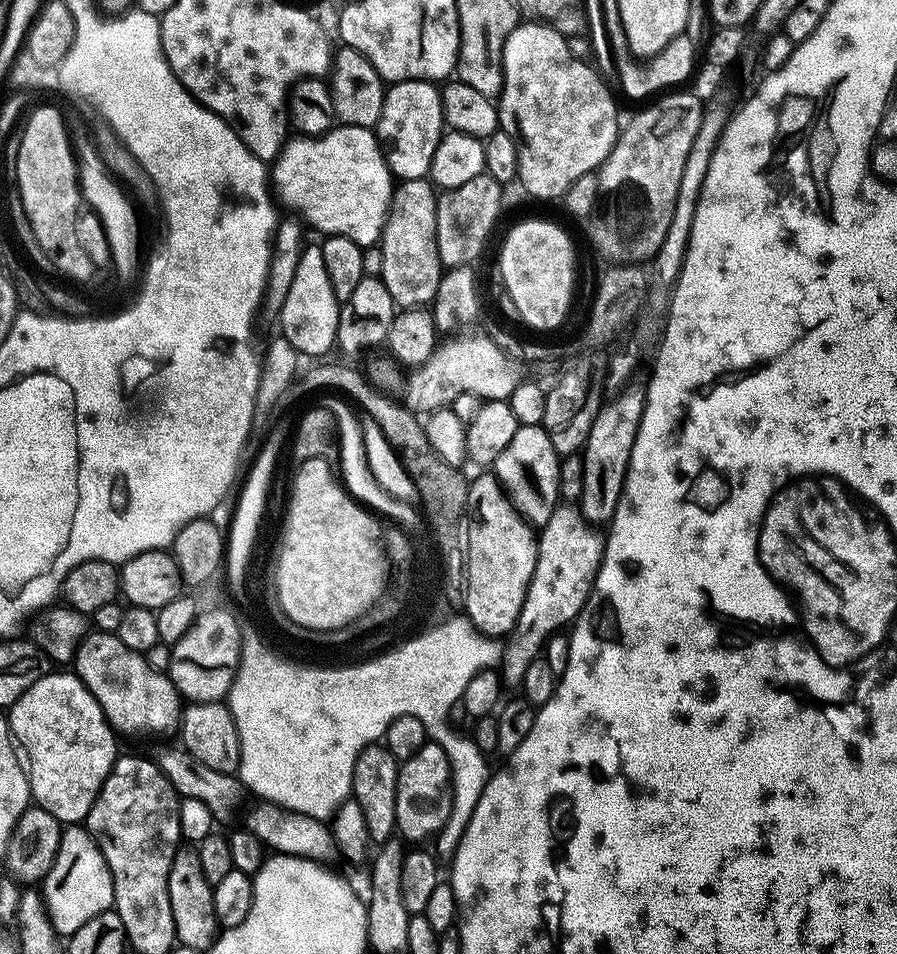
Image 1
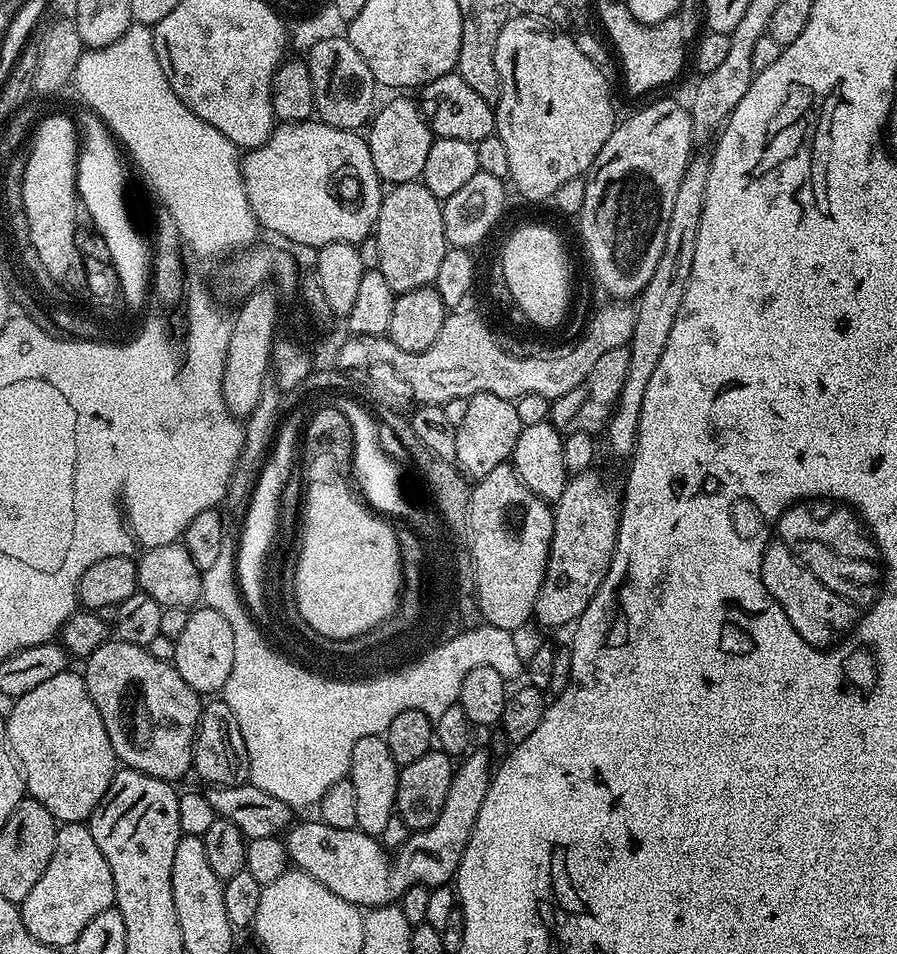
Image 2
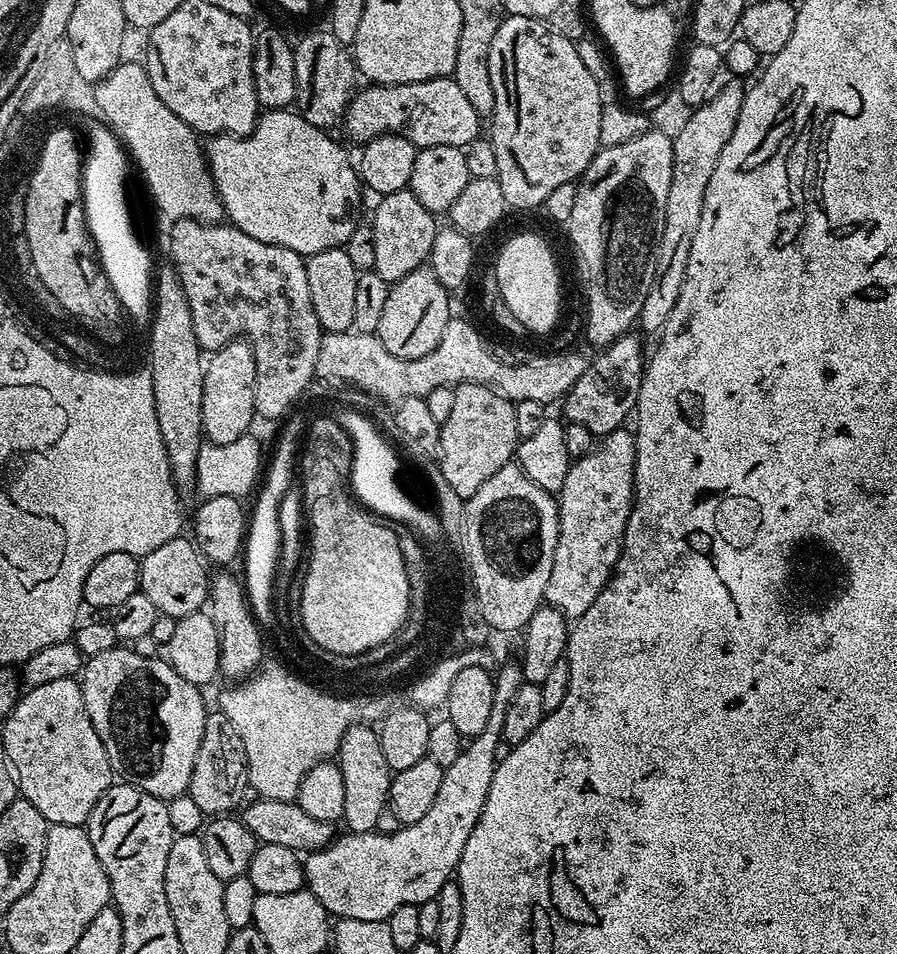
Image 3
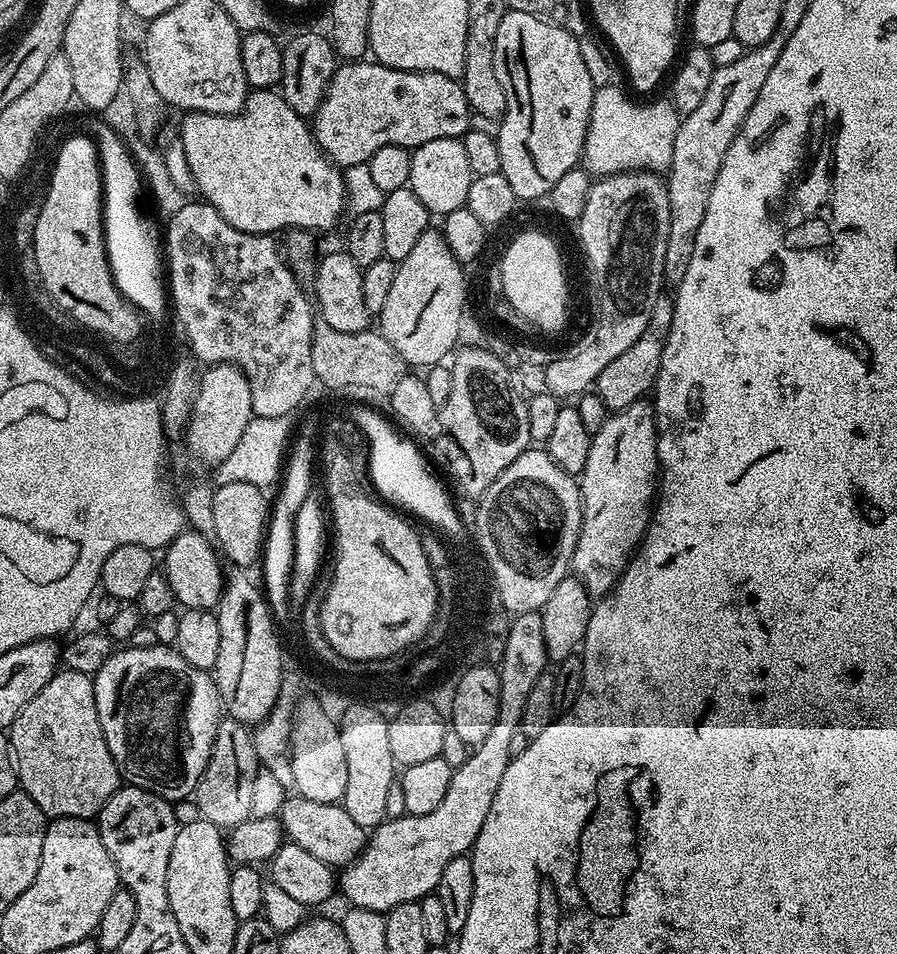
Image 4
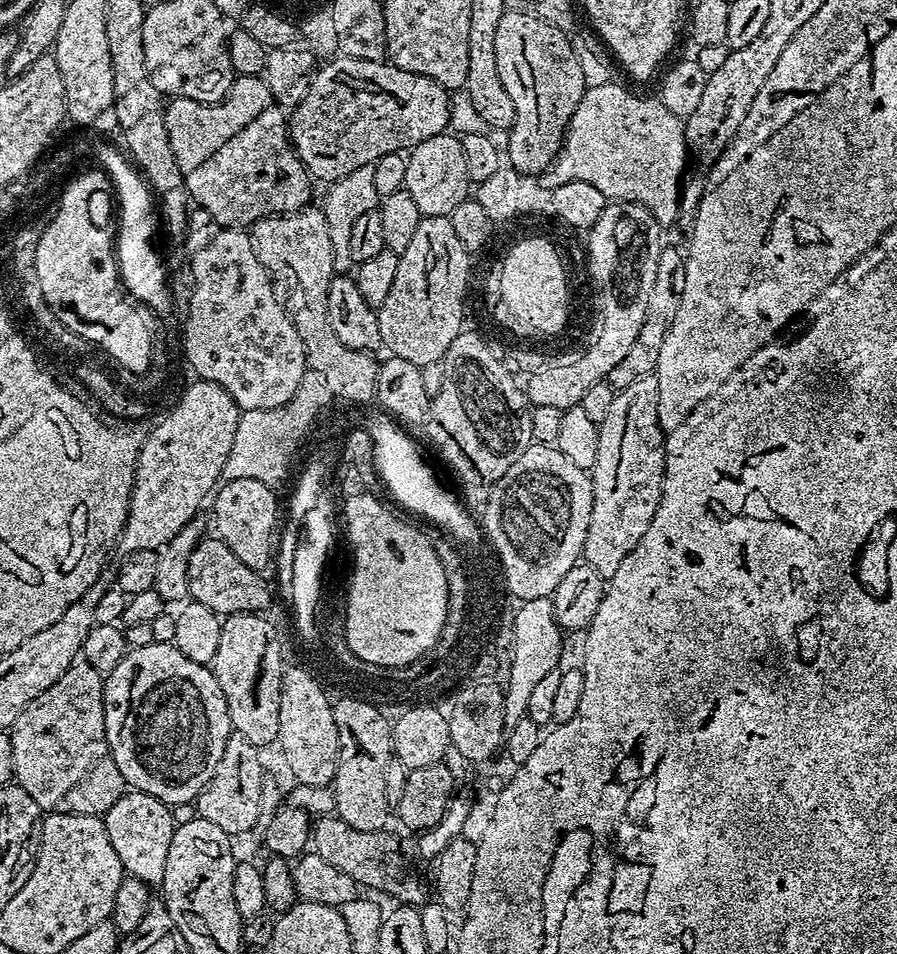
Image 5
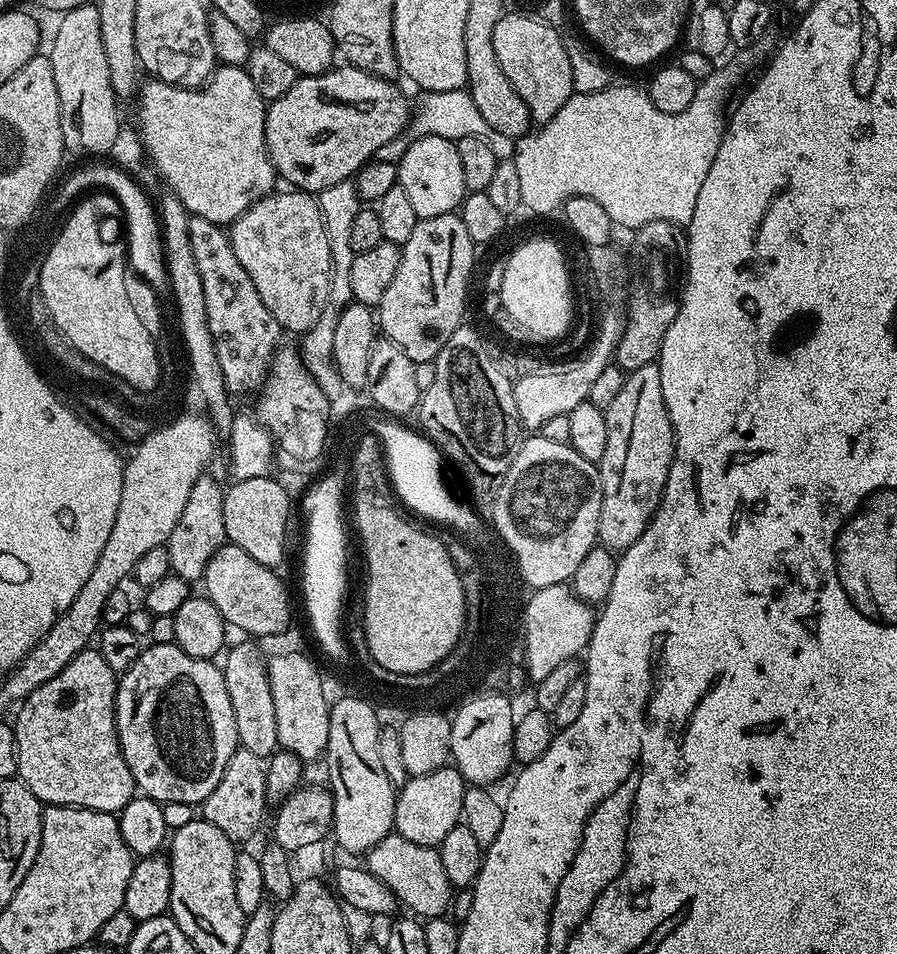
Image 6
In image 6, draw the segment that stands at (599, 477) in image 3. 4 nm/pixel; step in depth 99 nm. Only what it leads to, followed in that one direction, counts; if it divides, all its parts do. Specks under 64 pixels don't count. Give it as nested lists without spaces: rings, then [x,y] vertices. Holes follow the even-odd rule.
[[[659,363],[638,366],[638,370],[627,373],[622,382],[622,391],[614,397],[614,402],[604,413],[606,418],[606,454],[600,463],[602,482],[602,510],[598,522],[598,540],[603,547],[613,553],[623,553],[625,548],[634,546],[638,538],[648,529],[652,516],[660,505],[664,494],[666,478],[670,474],[672,459],[676,453],[676,431],[672,428],[666,402],[662,398],[662,374]]]

